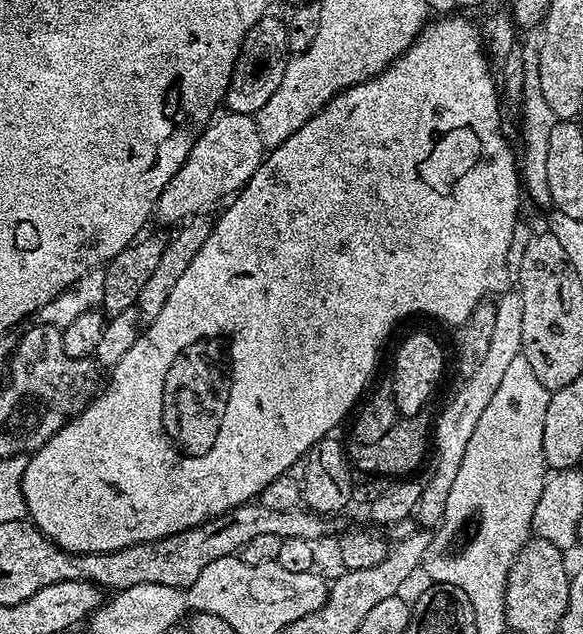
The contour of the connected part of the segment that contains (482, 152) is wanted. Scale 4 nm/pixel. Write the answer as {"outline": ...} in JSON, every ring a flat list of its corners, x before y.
{"outline":[[437,16,426,21,421,35,406,48,404,54,400,54,394,62,389,63,381,74,376,74,374,78,369,78,365,82,356,82,355,85,342,90,321,111,315,116,311,116,311,120,307,120,307,124,303,124,303,128,299,128,291,136,287,136,287,140,283,140,283,144,272,147,264,155,261,166,254,172,249,182,236,192,232,199,234,202,221,215,216,215,213,231,209,233,207,240,203,240,203,248,199,248,199,252,195,252,195,256,191,260,191,264,187,264,183,276,179,276,175,288,171,288,171,296,167,296,167,300,163,304,163,312,159,312,159,316,151,319,146,325,149,326,146,330,144,327,138,333,135,344,131,344,131,348,127,348,125,355,118,360,116,366,112,367,110,374,113,375,110,376,109,383,106,386,104,383,103,389,94,397,93,401,88,403,81,413,71,418,66,426,59,428,59,432,55,432,55,436,51,436,51,440,47,440,47,444,43,444,28,455,21,481,25,509,28,517,55,545,72,554,102,554,112,550,122,550,140,542,150,542,168,534,186,530,191,526,197,526,198,523,205,522,208,518,214,518,216,514,225,514,232,506,241,506,245,502,254,501,271,480,275,480,279,475,291,470,297,457,308,454,310,448,320,438,332,435,336,431,333,429,345,417,345,421,350,417,351,411,360,403,367,387,374,381,373,369,377,366,377,353,380,352,385,337,392,332,393,325,400,318,405,318,408,314,430,314,431,317,446,322,450,328,456,328,464,324,471,316,472,310,481,302,486,301,487,296,496,295,506,289,507,283,505,281,508,278,510,281,511,278,509,249,513,246,513,233,517,230,517,213,521,210,521,200,523,202,519,158,515,152,513,155,513,150,509,147,504,132,501,131,503,102,499,97,499,82,495,77,495,70,490,63,488,53,486,53,487,46,483,41,483,30,480,30,471,19,465,17,469,16]]}

